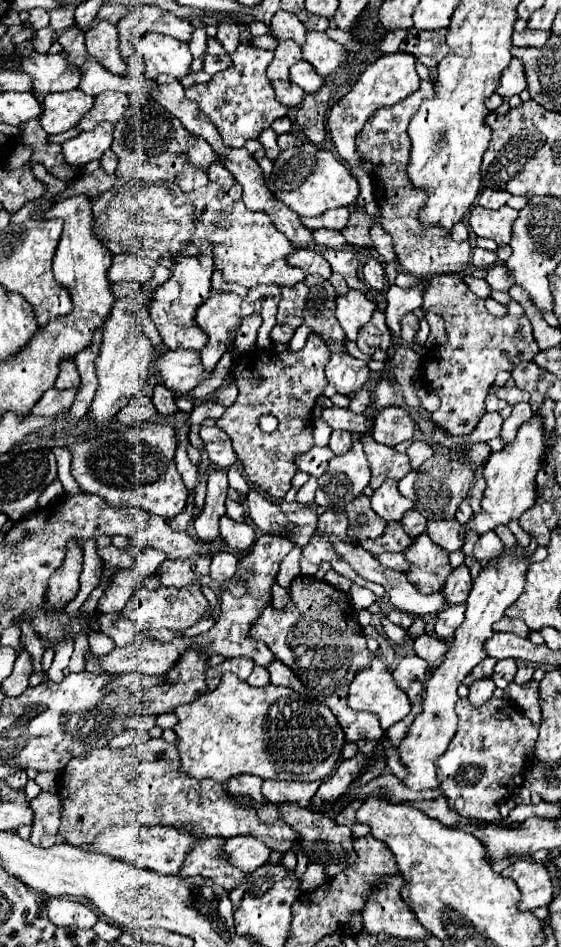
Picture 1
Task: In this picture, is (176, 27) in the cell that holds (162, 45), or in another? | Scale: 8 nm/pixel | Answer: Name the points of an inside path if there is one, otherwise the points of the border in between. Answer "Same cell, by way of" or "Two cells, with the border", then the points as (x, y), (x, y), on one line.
Two cells, with the border (145, 73), (146, 66), (143, 57), (139, 54), (136, 47), (136, 41), (140, 37), (154, 32), (187, 43)

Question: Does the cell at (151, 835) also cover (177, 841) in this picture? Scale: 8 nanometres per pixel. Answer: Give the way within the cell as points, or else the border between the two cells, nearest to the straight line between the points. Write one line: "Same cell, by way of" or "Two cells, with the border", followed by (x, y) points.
Same cell, by way of (161, 846)

